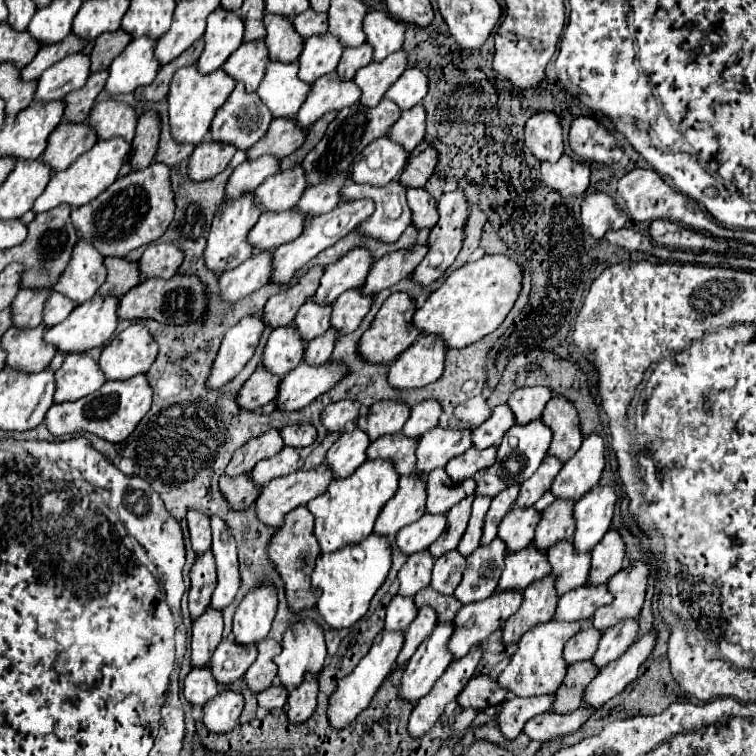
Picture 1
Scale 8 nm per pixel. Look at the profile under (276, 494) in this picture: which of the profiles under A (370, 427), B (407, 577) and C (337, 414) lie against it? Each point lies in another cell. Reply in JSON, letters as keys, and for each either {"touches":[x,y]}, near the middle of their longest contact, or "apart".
{"A":"apart","B":"apart","C":"apart"}

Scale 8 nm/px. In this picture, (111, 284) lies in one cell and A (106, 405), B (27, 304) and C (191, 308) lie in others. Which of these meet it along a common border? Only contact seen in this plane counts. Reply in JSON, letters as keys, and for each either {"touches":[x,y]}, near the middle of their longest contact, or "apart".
{"A":"apart","B":"apart","C":{"touches":[131,288]}}

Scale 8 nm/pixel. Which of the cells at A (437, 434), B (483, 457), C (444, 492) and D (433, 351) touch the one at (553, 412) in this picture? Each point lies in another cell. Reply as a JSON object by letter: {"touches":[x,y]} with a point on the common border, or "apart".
{"A":"apart","B":"apart","C":"apart","D":"apart"}

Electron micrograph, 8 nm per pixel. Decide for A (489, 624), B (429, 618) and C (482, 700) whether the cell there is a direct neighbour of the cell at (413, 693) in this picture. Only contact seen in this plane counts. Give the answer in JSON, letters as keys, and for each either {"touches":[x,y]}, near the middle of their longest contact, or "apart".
{"A":{"touches":[448,640]},"B":{"touches":[419,646]},"C":"apart"}

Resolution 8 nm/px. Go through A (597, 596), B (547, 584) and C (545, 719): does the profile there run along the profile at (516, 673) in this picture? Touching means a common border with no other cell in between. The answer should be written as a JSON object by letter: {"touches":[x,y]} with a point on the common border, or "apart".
{"A":{"touches":[569,621]},"B":{"touches":[532,628]},"C":"apart"}

